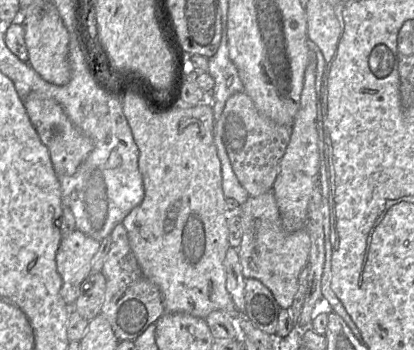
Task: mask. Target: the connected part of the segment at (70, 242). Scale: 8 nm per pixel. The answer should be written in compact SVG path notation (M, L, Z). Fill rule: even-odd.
M75 229L63 236L56 254L57 271L62 279L60 295L73 307L81 284L92 273L92 261L100 242Z

